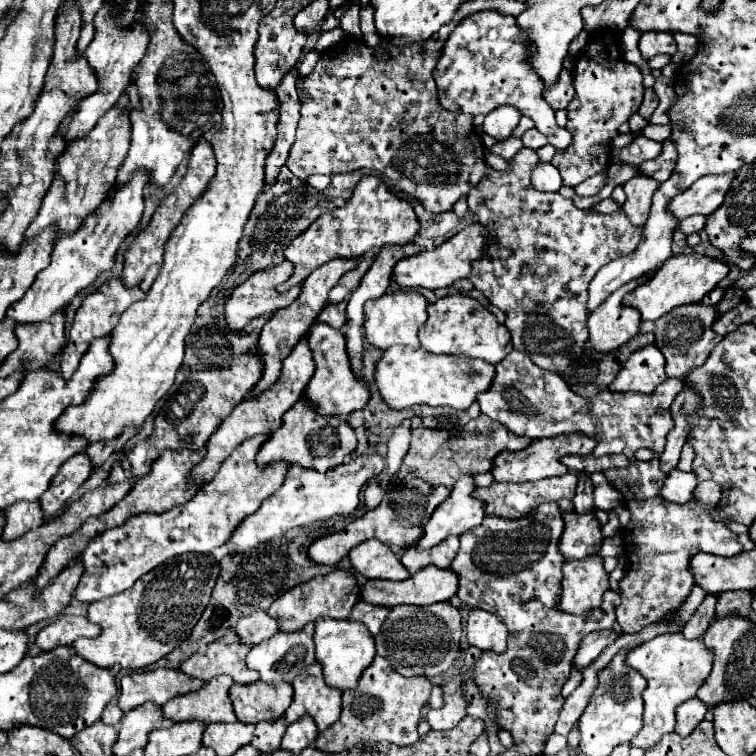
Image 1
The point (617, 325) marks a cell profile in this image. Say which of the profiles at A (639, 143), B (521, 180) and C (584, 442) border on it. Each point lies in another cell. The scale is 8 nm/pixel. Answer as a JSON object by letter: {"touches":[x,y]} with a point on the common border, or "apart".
{"A":"apart","B":{"touches":[587,330]},"C":"apart"}

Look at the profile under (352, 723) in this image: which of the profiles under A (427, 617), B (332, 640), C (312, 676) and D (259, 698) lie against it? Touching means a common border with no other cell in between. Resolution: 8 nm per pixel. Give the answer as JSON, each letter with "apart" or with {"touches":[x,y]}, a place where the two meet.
{"A":{"touches":[399,672]},"B":{"touches":[360,676]},"C":{"touches":[339,715]},"D":"apart"}

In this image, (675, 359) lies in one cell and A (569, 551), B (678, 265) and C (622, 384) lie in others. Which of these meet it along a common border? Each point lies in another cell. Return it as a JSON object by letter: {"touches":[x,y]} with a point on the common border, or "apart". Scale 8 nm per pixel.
{"A":"apart","B":{"touches":[677,306]},"C":{"touches":[664,359]}}

